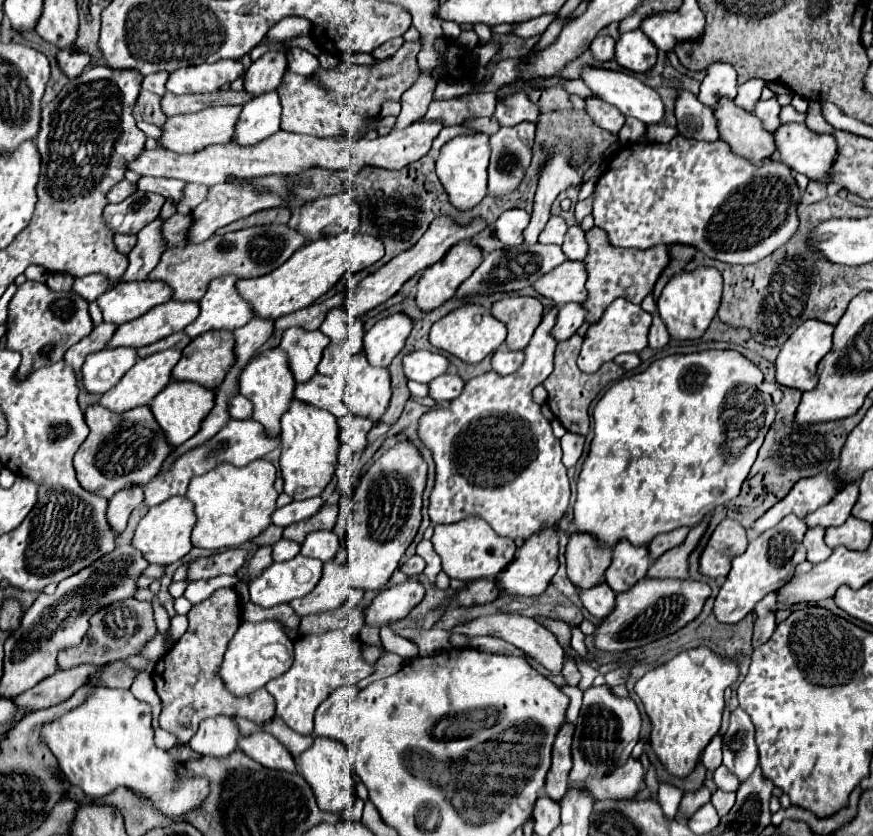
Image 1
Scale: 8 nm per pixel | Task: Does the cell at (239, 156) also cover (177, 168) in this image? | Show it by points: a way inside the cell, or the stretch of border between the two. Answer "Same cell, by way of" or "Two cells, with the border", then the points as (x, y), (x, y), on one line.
Same cell, by way of (209, 161)

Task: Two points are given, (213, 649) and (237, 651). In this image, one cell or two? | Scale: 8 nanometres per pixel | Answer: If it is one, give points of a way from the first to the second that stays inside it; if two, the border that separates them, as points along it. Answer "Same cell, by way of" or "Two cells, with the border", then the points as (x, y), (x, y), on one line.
Two cells, with the border (243, 621), (239, 629), (237, 629), (235, 636), (231, 639), (218, 670), (219, 679), (227, 690)

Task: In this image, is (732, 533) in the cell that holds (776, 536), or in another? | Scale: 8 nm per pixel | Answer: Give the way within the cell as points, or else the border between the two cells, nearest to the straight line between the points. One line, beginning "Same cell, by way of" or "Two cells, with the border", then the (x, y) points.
Two cells, with the border (726, 578), (727, 575), (729, 575), (730, 573), (732, 560), (735, 557), (742, 555), (747, 550), (748, 544), (750, 542)

